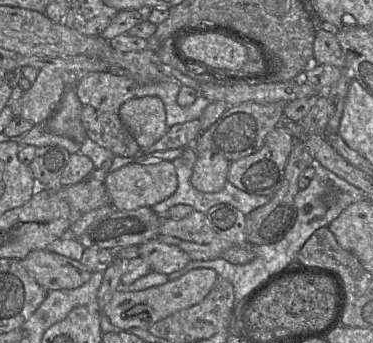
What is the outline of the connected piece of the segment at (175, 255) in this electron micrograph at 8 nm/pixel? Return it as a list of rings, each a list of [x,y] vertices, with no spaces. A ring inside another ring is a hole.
[[[157,239],[139,245],[139,257],[150,267],[151,271],[170,275],[184,268],[191,260],[189,255],[175,245],[163,243]]]

